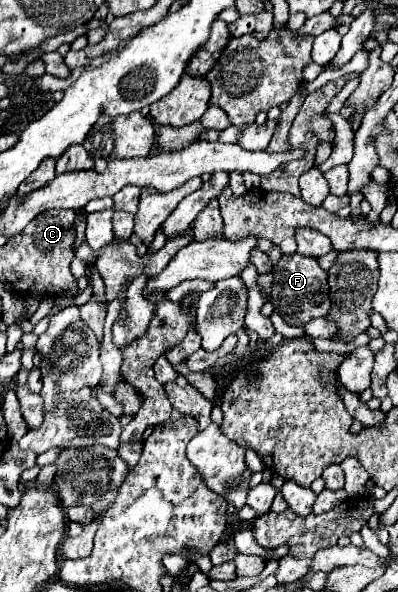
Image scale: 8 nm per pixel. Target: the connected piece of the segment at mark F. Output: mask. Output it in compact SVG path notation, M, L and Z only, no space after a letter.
M294 254L292 258L280 258L274 266L274 286L270 294L270 302L274 310L284 318L286 324L306 326L310 320L326 316L332 302L330 302L330 288L328 288L328 274L320 268L316 258Z

